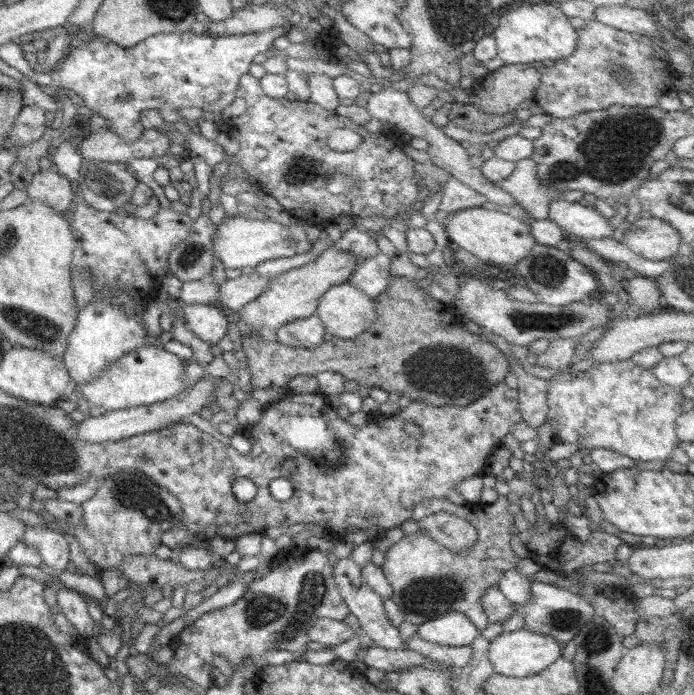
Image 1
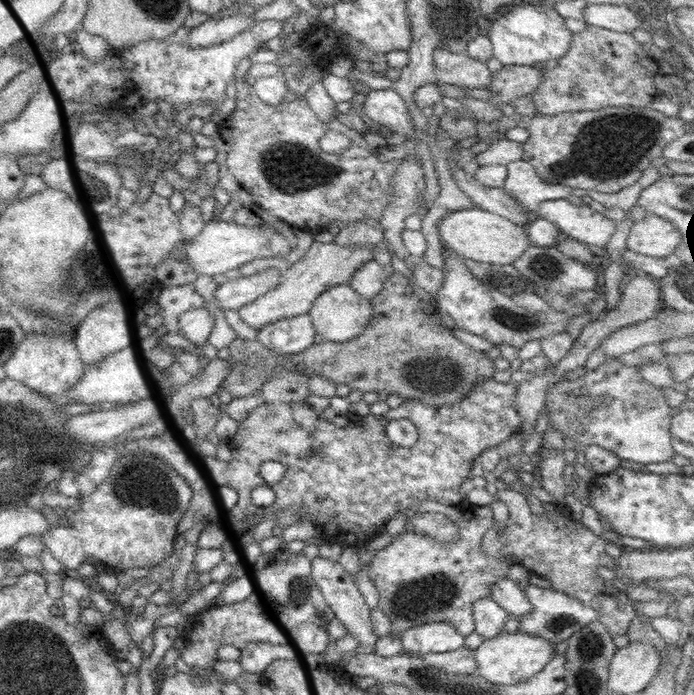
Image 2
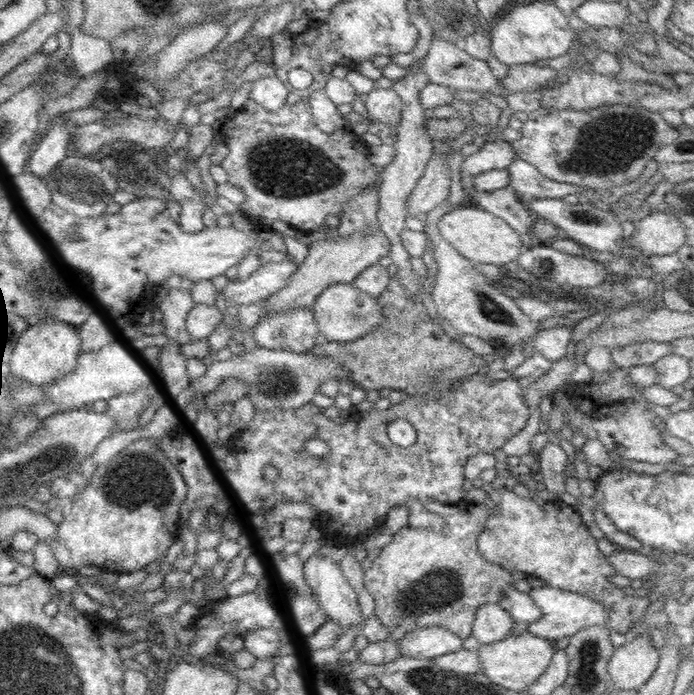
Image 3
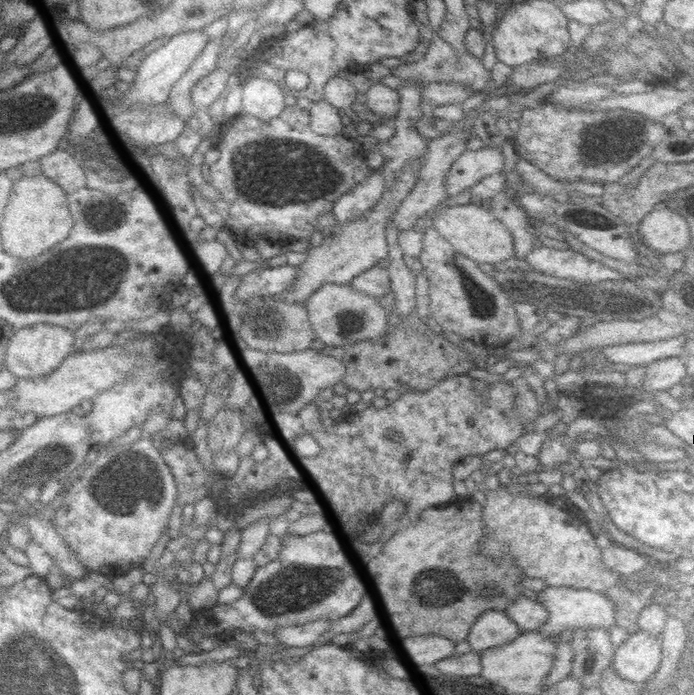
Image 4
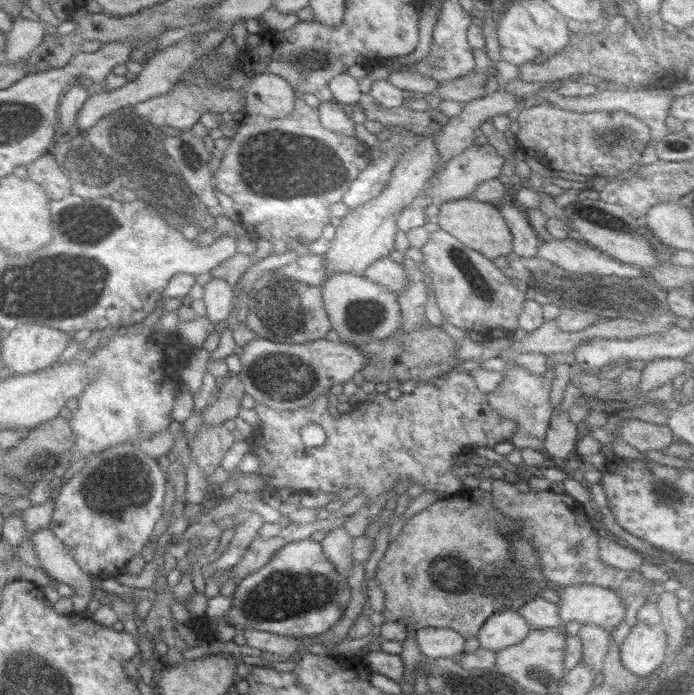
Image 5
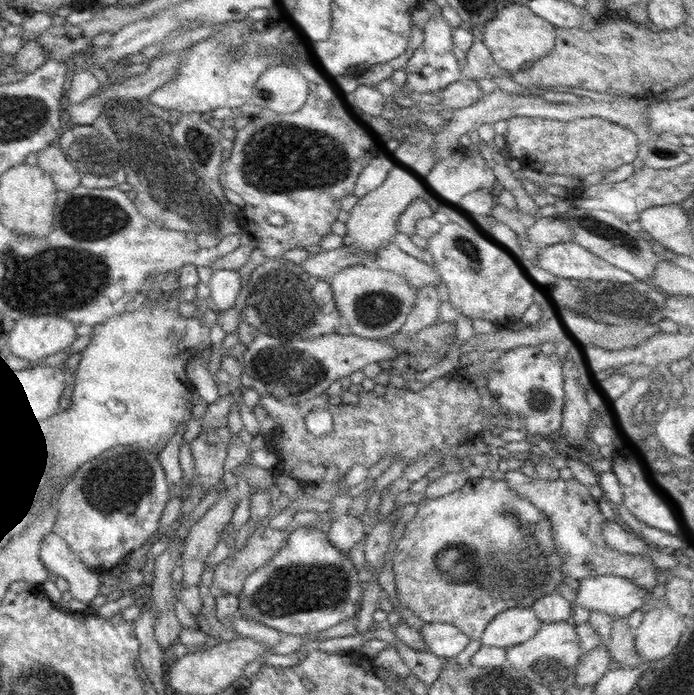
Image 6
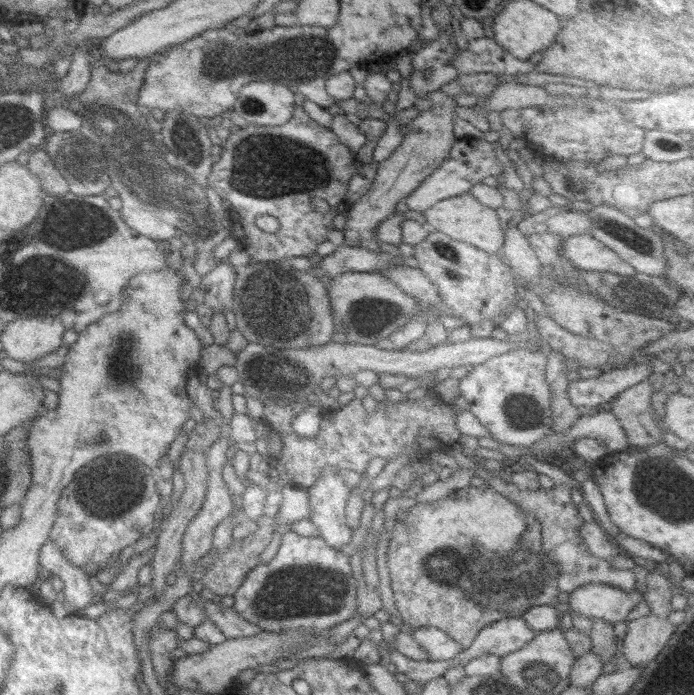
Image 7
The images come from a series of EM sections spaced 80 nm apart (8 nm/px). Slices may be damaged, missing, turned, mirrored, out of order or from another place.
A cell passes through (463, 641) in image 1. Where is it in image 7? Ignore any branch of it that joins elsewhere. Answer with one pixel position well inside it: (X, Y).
(439, 646)

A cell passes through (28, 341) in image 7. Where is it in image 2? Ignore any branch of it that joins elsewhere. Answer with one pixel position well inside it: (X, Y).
(46, 364)

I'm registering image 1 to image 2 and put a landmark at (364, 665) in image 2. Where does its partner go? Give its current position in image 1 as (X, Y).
(378, 659)

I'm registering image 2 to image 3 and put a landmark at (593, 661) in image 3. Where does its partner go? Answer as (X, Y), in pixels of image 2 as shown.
(594, 660)

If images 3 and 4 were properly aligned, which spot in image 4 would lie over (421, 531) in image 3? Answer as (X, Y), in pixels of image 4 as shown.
(415, 535)

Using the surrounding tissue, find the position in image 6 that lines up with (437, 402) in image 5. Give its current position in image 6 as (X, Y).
(451, 392)

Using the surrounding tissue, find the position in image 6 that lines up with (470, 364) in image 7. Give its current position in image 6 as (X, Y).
(483, 354)

